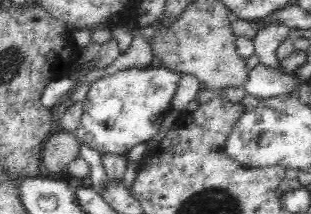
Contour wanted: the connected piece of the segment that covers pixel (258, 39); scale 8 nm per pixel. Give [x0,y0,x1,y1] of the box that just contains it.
[253,22,292,67]

